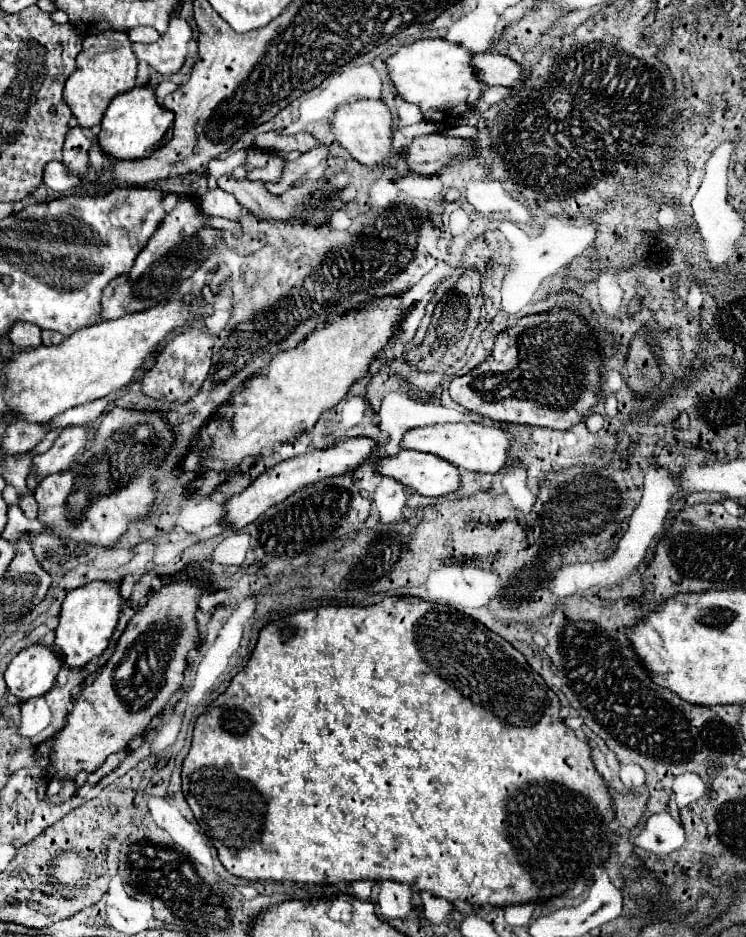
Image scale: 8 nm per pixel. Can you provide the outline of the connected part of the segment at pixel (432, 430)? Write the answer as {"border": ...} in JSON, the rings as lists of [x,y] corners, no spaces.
{"border":[[[444,423],[444,425],[428,425],[428,427],[418,427],[418,429],[408,431],[402,439],[402,447],[438,455],[460,469],[482,471],[482,473],[500,473],[508,465],[510,435],[502,427],[496,427],[496,425]]]}

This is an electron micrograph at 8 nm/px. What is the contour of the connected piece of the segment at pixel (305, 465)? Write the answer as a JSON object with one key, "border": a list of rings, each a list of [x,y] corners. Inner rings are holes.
{"border":[[[354,437],[348,441],[342,441],[334,447],[328,447],[324,451],[314,451],[314,453],[306,453],[306,455],[298,455],[294,459],[282,461],[278,465],[274,465],[272,469],[268,469],[264,475],[260,475],[246,491],[242,491],[240,495],[232,497],[226,507],[228,507],[228,523],[232,529],[242,529],[248,523],[256,521],[266,509],[270,509],[272,505],[278,505],[280,501],[288,499],[292,493],[314,485],[320,479],[332,479],[332,477],[342,477],[344,473],[352,473],[354,469],[358,469],[364,461],[368,461],[372,457],[372,453],[378,451],[378,443],[370,437]]]}

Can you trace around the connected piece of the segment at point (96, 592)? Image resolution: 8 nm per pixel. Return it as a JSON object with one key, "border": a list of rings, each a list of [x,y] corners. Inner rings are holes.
{"border":[[[92,581],[84,587],[72,589],[66,595],[60,611],[60,623],[56,627],[56,641],[54,641],[64,659],[64,665],[84,667],[94,657],[104,653],[116,629],[122,603],[124,599],[120,595],[120,587],[108,581]]]}

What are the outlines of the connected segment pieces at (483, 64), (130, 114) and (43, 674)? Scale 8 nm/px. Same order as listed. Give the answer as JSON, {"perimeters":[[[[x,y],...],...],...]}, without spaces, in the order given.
{"perimeters":[[[[496,51],[476,53],[472,59],[472,65],[476,65],[476,75],[486,85],[502,85],[502,87],[514,87],[520,81],[524,81],[524,69],[514,59],[500,55]]],[[[152,85],[134,87],[132,91],[122,93],[120,97],[114,97],[112,103],[108,105],[102,119],[102,129],[98,133],[100,147],[104,153],[110,153],[120,159],[148,157],[164,141],[166,131],[172,125],[172,119],[174,119],[174,113],[164,109],[158,103],[156,91]]],[[[34,643],[10,661],[4,679],[10,693],[20,701],[28,701],[30,697],[44,695],[54,685],[60,669],[60,655],[50,647]]]]}

